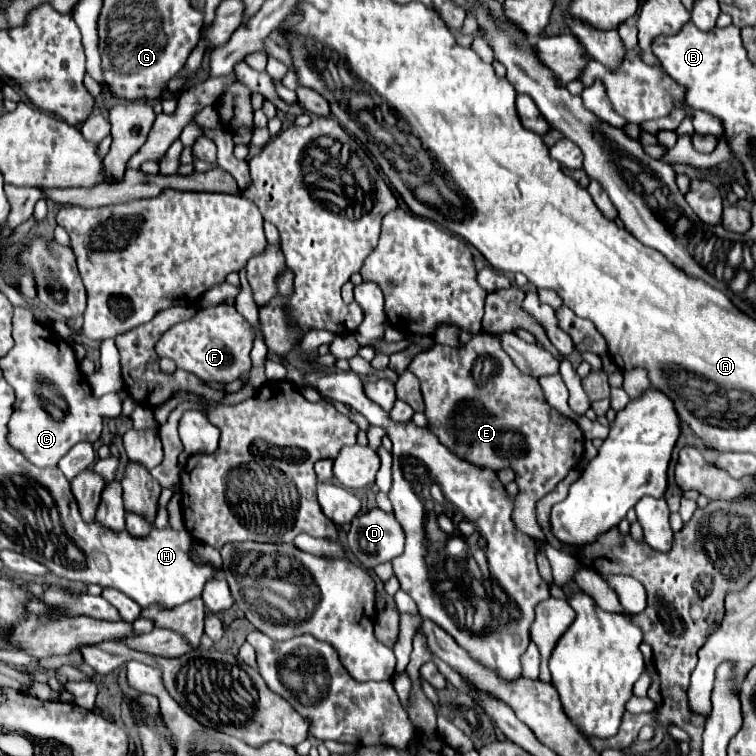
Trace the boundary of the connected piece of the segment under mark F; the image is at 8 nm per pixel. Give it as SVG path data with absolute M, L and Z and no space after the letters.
M222 303L214 307L204 307L196 313L196 317L192 317L192 321L170 327L156 343L156 353L160 357L172 359L178 369L190 371L202 381L230 383L244 377L252 367L252 339L252 327L248 325L248 321L232 305Z

